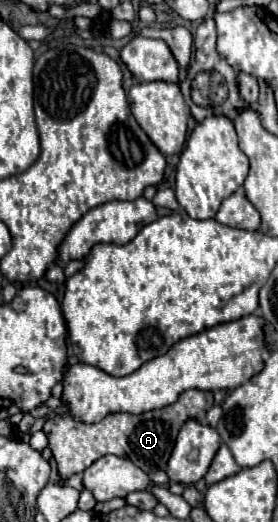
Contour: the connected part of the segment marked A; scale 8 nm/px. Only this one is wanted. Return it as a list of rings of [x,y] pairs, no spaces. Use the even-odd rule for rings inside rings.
[[[185,390],[179,400],[171,406],[149,410],[145,414],[109,414],[101,422],[87,424],[73,416],[55,416],[45,422],[43,432],[49,438],[49,448],[53,450],[53,458],[57,462],[57,472],[63,478],[71,474],[85,472],[97,458],[105,454],[115,454],[123,458],[133,458],[135,466],[153,474],[157,470],[165,470],[169,456],[175,446],[175,438],[181,426],[187,420],[205,422],[207,410],[213,406],[213,394],[209,390]]]

